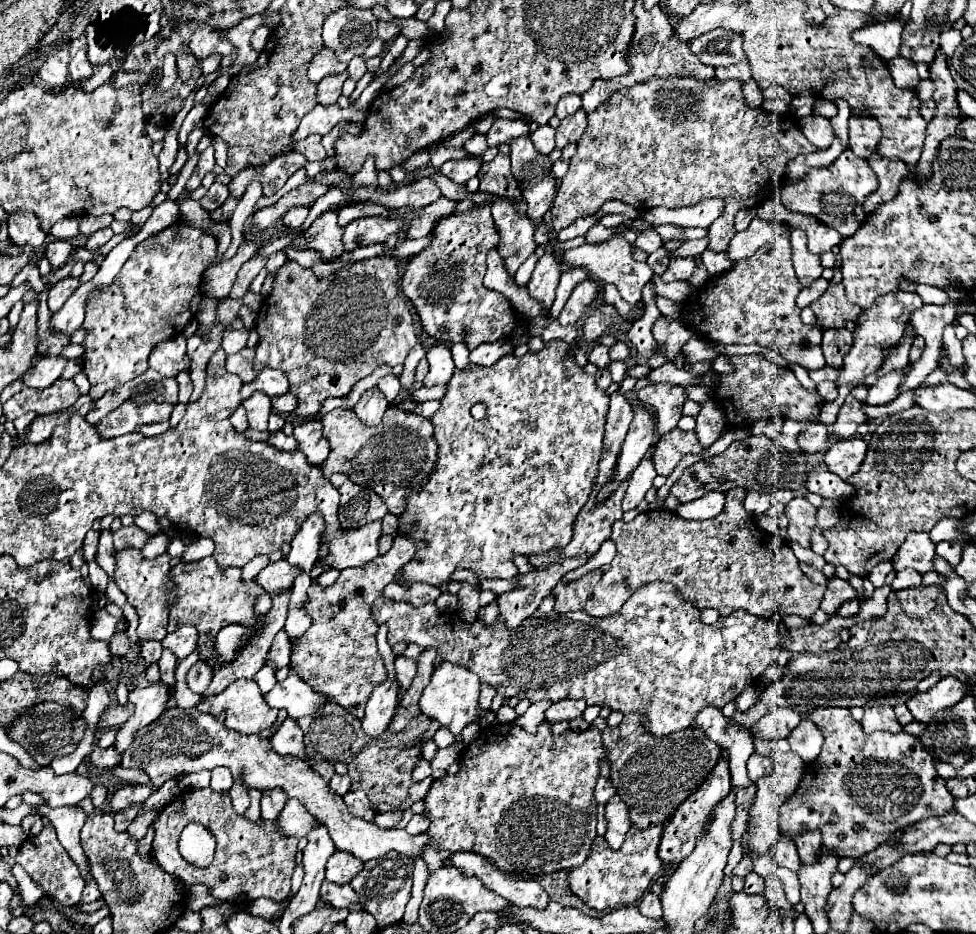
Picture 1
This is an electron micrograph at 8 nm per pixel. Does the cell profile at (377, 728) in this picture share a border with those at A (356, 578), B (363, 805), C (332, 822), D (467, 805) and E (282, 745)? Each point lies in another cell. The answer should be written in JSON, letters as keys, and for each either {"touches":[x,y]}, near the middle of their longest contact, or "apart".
{"A":{"touches":[369,696]},"B":"apart","C":"apart","D":"apart","E":"apart"}

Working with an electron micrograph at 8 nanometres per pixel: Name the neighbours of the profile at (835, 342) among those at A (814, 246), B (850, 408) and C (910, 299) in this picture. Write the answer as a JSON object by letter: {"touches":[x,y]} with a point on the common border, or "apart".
{"A":"apart","B":"apart","C":{"touches":[847,352]}}

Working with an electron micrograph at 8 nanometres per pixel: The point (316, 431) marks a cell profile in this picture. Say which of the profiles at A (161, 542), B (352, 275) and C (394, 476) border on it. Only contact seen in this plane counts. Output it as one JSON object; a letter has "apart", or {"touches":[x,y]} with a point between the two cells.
{"A":"apart","B":{"touches":[307,418]},"C":{"touches":[326,440]}}

